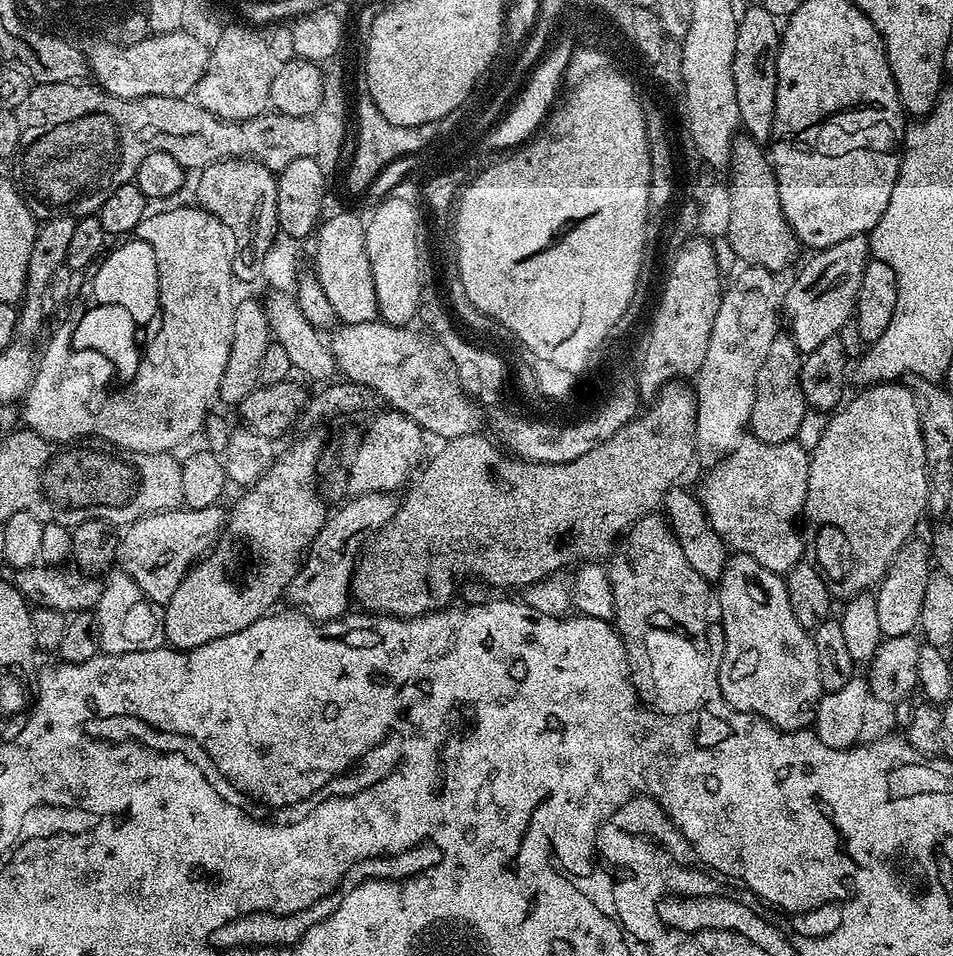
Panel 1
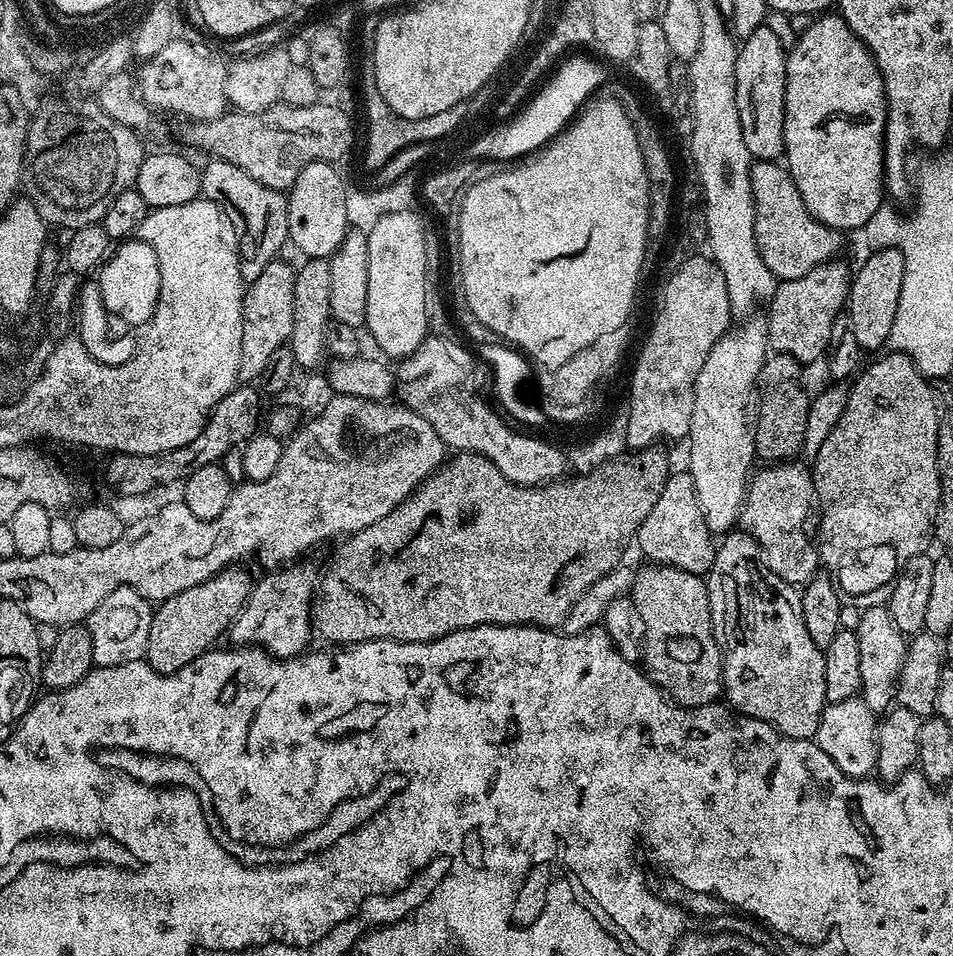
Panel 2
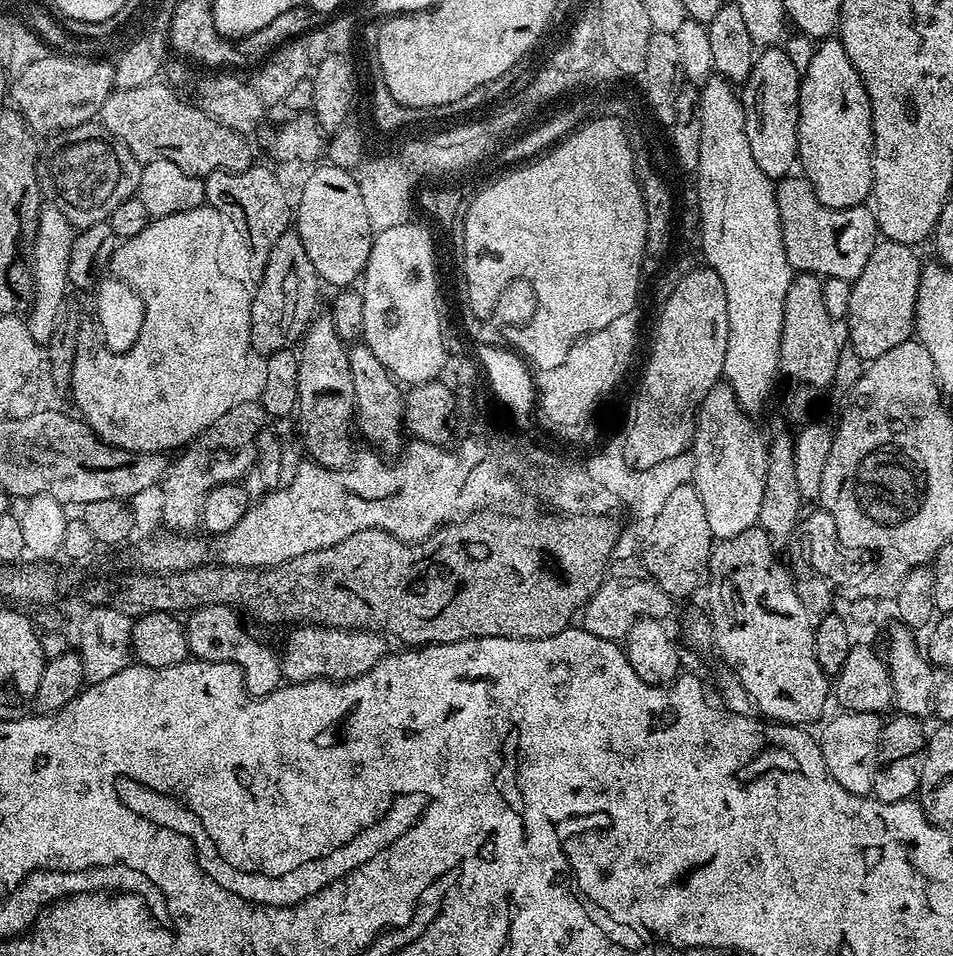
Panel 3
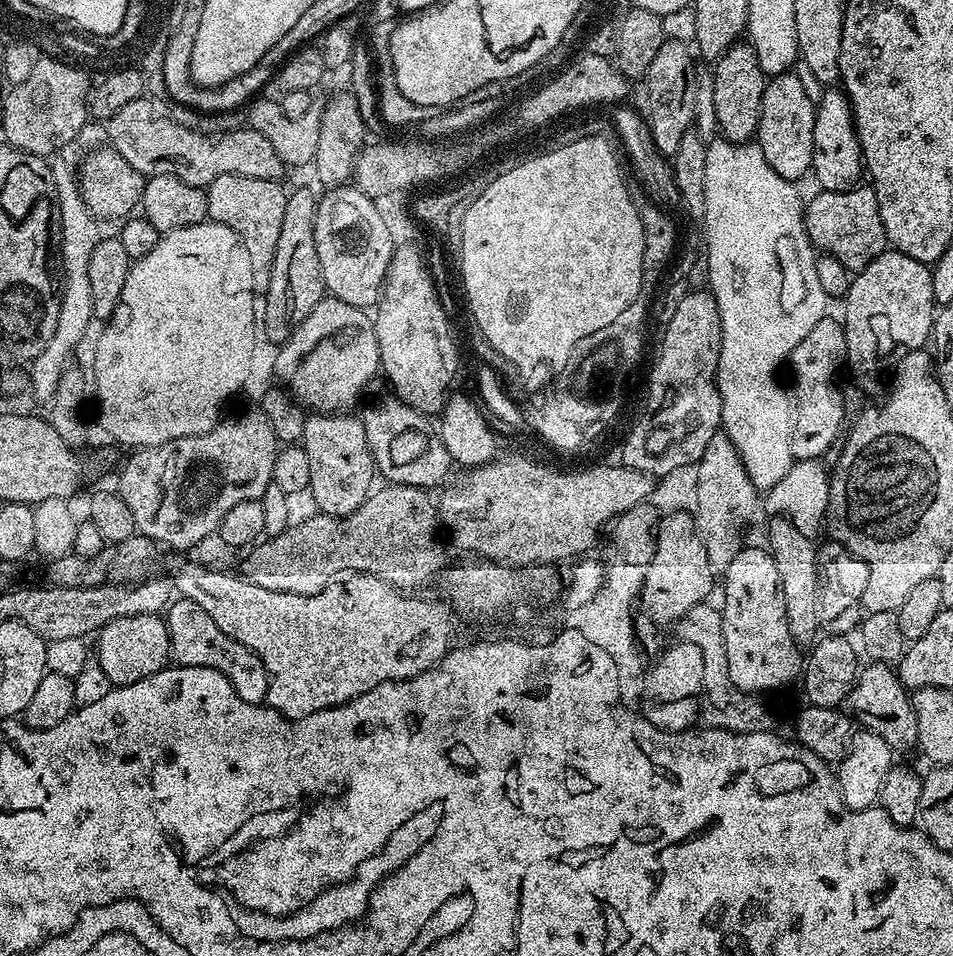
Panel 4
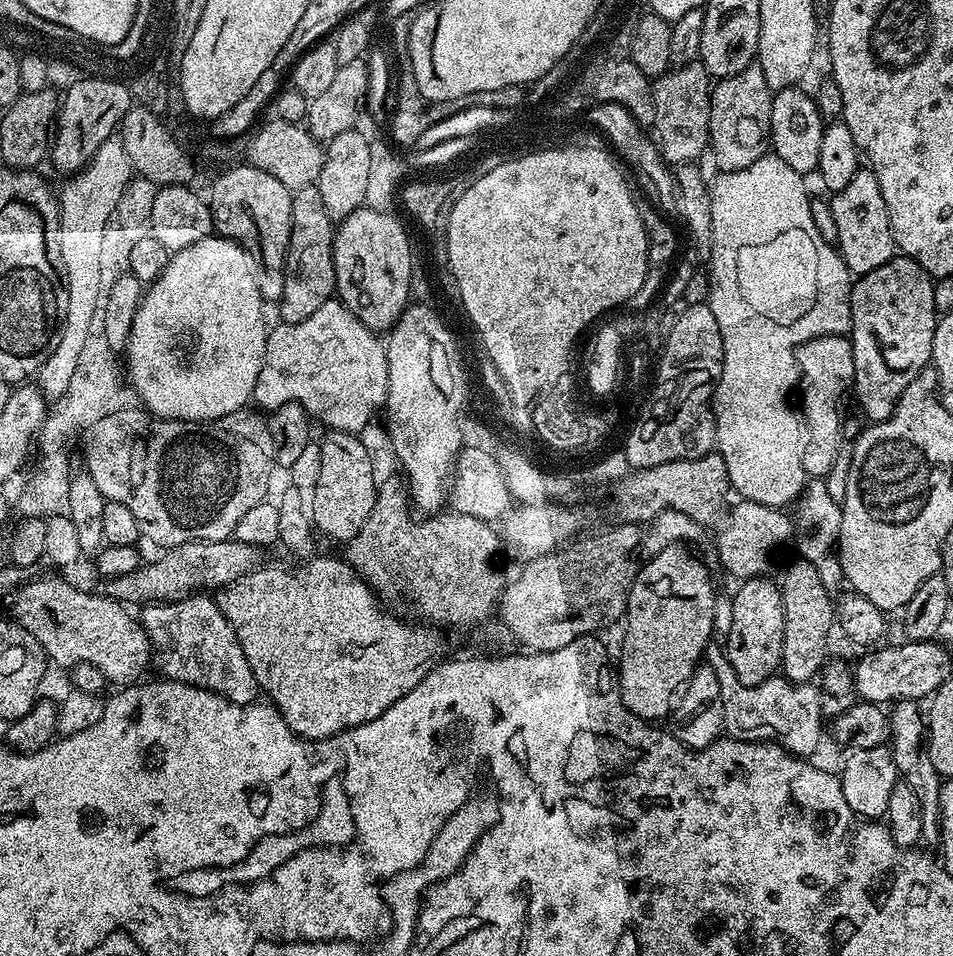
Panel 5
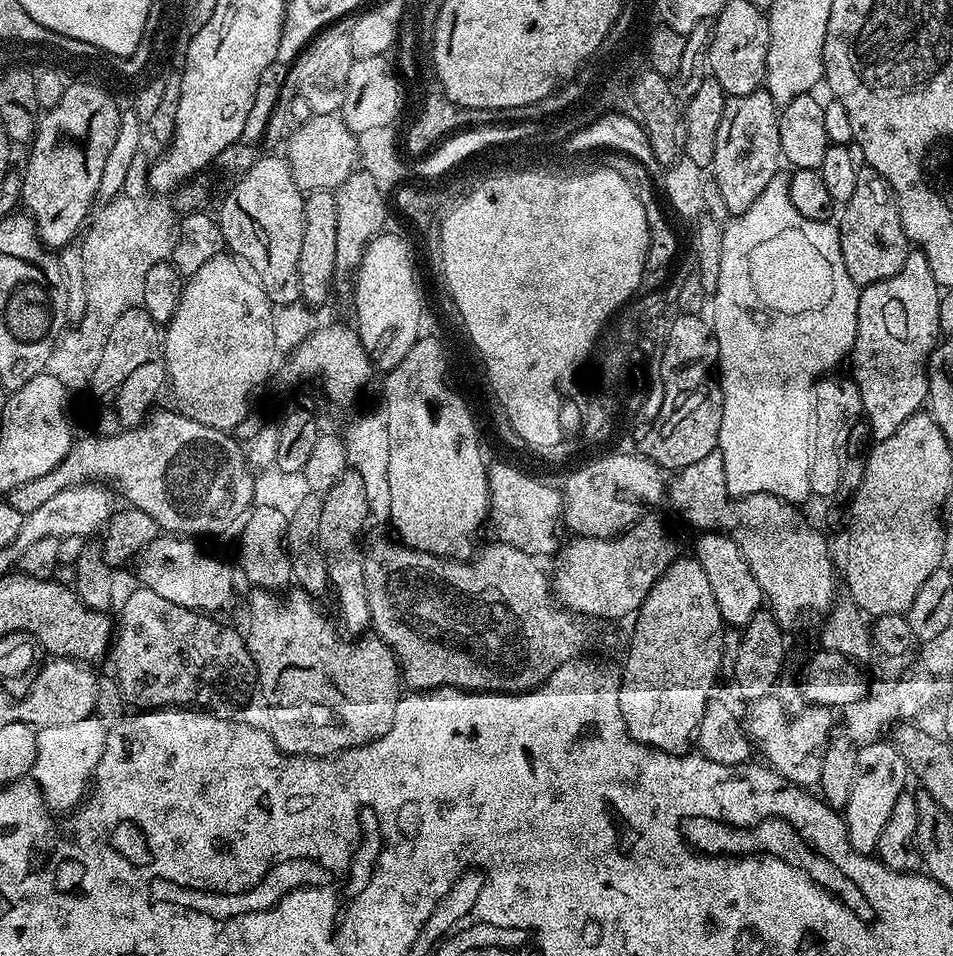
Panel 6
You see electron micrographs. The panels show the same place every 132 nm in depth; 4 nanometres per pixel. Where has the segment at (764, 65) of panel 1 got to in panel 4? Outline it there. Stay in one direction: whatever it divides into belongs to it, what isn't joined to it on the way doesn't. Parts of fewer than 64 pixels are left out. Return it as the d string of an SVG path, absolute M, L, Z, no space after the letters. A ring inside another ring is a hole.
M792 70L783 72L765 83L754 143L762 150L762 158L770 162L774 174L800 182L804 175L812 172L816 105L814 96L808 93L807 86L794 73Z

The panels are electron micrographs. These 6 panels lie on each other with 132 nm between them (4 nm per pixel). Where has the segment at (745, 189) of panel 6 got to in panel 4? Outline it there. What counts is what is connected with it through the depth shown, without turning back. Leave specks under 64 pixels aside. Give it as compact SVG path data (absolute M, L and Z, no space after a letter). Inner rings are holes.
M747 42L731 44L714 61L714 67L710 73L713 78L714 109L717 115L719 135L723 139L729 140L731 144L751 141L756 135L760 103L766 83L762 66L758 66L758 54L754 50L754 46Z

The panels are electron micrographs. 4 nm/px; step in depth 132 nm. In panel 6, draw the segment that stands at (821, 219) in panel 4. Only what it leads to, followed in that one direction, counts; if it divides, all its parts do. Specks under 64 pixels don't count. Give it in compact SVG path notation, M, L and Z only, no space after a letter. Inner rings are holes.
M861 167L858 171L858 186L854 186L854 195L849 198L847 204L843 205L842 212L844 217L838 220L842 258L846 262L846 270L854 283L857 286L873 284L898 274L908 257L910 241L900 221L900 207L896 205L896 195L892 193L886 178L882 178L882 174L878 174L873 168Z

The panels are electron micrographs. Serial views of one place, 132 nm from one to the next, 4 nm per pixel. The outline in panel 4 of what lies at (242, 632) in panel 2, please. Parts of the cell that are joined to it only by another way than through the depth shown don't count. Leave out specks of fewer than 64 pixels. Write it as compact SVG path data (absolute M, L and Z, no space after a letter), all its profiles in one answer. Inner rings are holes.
M183 598L173 599L166 609L168 626L168 651L171 659L181 668L186 666L202 666L213 668L222 673L232 683L238 698L242 702L264 704L268 699L268 672L262 662L242 642L234 642L222 630L198 602L190 602Z

